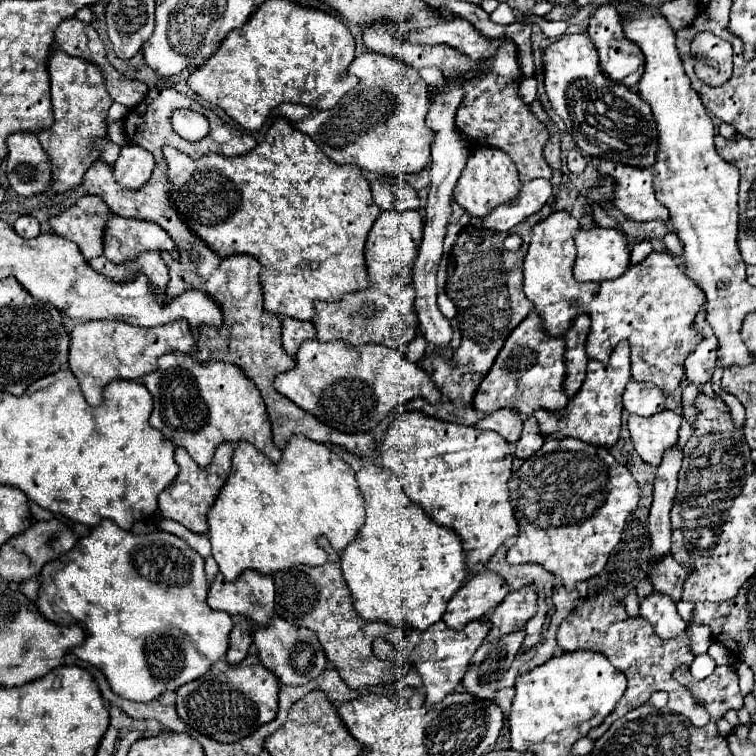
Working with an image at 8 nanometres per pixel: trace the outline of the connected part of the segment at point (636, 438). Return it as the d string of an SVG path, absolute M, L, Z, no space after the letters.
M663 411L651 417L631 415L627 421L631 441L639 457L649 465L659 465L663 453L677 443L681 415L675 411Z

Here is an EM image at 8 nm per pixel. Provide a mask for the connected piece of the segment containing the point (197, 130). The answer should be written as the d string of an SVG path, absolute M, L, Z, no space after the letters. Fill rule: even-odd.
M175 111L171 117L173 129L187 141L199 141L209 133L209 121L207 117L195 113L195 111Z

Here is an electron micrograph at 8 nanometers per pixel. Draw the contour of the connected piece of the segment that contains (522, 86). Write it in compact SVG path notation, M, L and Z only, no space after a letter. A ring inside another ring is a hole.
M529 77L529 79L523 79L521 83L519 83L519 97L521 97L521 101L523 103L527 103L527 105L531 105L533 101L535 101L535 97L537 97L537 81L535 81L535 77Z

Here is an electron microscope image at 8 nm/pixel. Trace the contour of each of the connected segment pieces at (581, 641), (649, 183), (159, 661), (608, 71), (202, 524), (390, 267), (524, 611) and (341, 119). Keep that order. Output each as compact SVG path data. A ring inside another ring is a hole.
M599 593L599 595L587 597L587 599L579 599L575 609L561 623L559 633L557 633L557 643L567 653L581 651L581 649L599 651L627 677L625 695L617 703L615 711L611 711L599 727L591 729L591 733L587 735L589 739L593 739L593 741L599 739L603 735L603 729L609 729L611 723L615 723L617 719L621 719L623 715L627 715L635 707L647 703L649 697L655 691L679 689L679 693L677 693L677 707L679 707L677 713L683 713L697 727L702 727L709 722L708 712L703 707L699 707L695 703L695 699L691 697L691 693L673 679L673 671L677 667L691 665L693 659L695 659L695 655L691 653L687 635L683 633L683 635L677 635L673 639L659 639L657 633L653 631L653 627L649 625L649 621L645 621L641 615L635 615L635 617L627 615L625 603L619 601L617 597L613 597L609 593Z
M601 159L597 165L599 177L613 181L611 203L633 221L669 221L667 207L655 199L653 175L647 169L621 165Z
M103 521L92 528L87 537L79 539L71 551L49 561L41 569L39 581L41 587L35 603L39 613L55 625L81 625L85 641L73 647L71 653L101 669L113 693L125 699L149 703L169 689L175 691L207 673L229 649L229 633L233 629L231 615L213 611L207 605L209 581L203 571L203 557L177 535L165 531L135 535L119 529L113 521Z
M609 3L607 5L601 5L593 13L593 17L589 19L589 25L587 25L587 35L589 35L589 39L593 41L593 45L595 45L597 53L599 53L599 67L601 67L601 71L609 79L613 79L613 81L617 81L617 83L621 83L625 87L635 87L637 81L643 75L645 57L643 57L641 49L635 43L631 43L631 41L627 41L623 37L621 17L619 17L619 13L615 11L613 5L609 5Z
M223 443L219 445L219 449L215 451L213 463L207 469L199 469L199 465L195 465L195 461L191 461L189 453L185 449L177 449L175 451L175 461L179 463L181 471L177 473L177 477L173 479L173 483L159 495L159 511L165 519L173 519L177 523L181 523L183 527L187 527L193 533L205 535L209 531L207 527L207 513L213 507L221 487L225 485L229 471L231 471L231 457L233 457L235 445Z
M383 211L373 223L367 243L365 243L365 263L371 287L355 293L343 295L341 301L315 301L315 315L311 323L317 329L319 341L347 341L349 345L383 345L403 351L417 335L417 315L415 315L415 287L413 287L413 263L419 253L423 237L423 217L417 211ZM359 301L371 301L379 309L375 321L359 321L351 317L351 309Z
M527 585L527 589L511 591L507 595L507 601L503 601L499 609L487 613L485 621L489 621L493 629L489 631L485 641L497 641L513 631L525 629L525 623L531 617L535 617L535 613L537 613L537 597L531 585Z
M373 51L355 57L347 71L359 77L359 89L351 93L349 105L339 103L329 111L317 111L305 105L283 103L273 115L285 117L295 129L307 133L337 165L357 165L377 175L423 171L431 163L433 133L425 127L429 87L419 71L405 61Z

